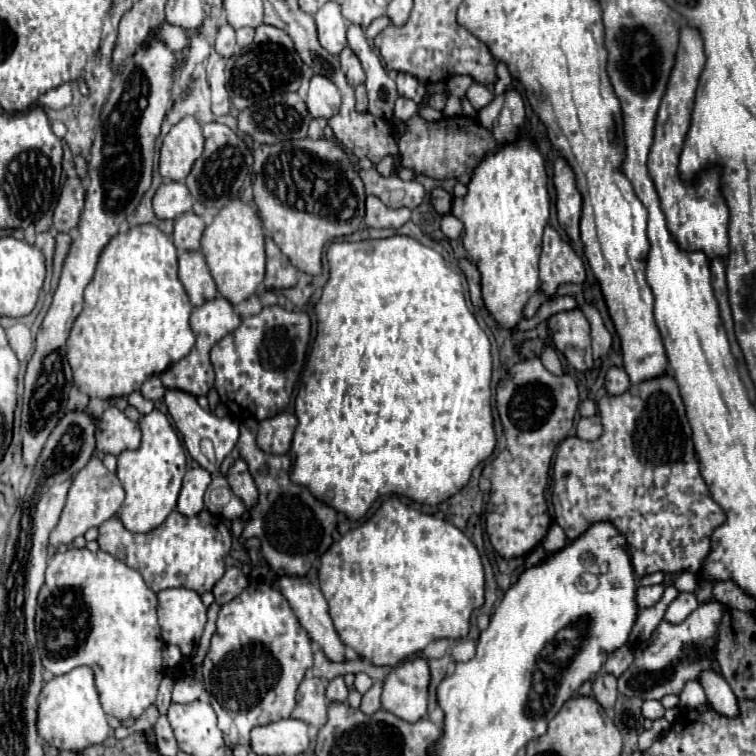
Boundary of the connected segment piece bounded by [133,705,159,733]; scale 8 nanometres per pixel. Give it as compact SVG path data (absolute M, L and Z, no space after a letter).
M151 705L147 711L143 711L143 715L141 715L141 717L137 717L137 719L135 719L133 729L135 729L137 733L147 733L147 731L155 725L157 717L159 717L157 707L155 707L155 705Z

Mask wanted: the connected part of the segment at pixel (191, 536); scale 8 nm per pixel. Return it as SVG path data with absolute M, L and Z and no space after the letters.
M207 509L195 517L171 511L169 517L149 533L131 533L123 527L119 517L113 517L99 527L97 543L103 551L139 571L149 589L155 593L171 587L187 587L203 595L205 591L211 591L225 573L225 555L231 549L231 533L223 519L211 515Z

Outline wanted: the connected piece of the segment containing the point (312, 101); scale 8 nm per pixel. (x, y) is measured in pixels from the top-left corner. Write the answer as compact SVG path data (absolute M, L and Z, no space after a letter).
M313 75L305 103L307 103L307 109L313 117L329 119L331 115L339 113L341 97L339 97L337 87L327 77Z

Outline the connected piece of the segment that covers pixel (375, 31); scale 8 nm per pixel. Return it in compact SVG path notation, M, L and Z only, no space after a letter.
M379 17L379 19L375 19L375 21L365 29L365 35L367 35L369 39L373 39L373 37L379 35L387 25L389 25L389 19L387 19L387 17Z

